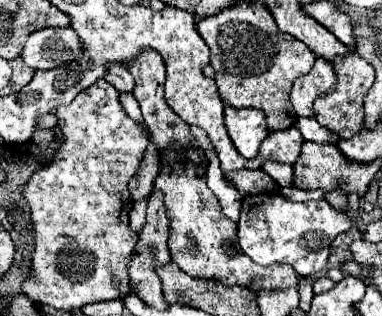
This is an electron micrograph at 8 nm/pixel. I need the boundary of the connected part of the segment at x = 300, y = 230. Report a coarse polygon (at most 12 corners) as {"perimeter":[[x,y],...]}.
{"perimeter":[[249,195],[239,247],[257,265],[325,269],[353,225],[325,199]]}

